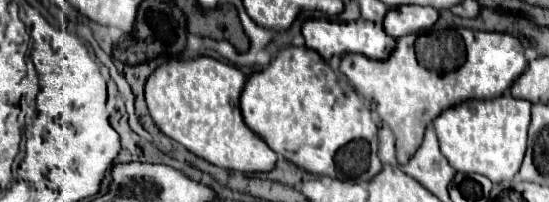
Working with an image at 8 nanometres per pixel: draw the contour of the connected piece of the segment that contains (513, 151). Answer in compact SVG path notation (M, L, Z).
M506 92L492 100L468 100L444 110L434 120L442 154L454 170L476 172L492 182L512 180L518 174L526 152L530 106L530 102L516 100Z

